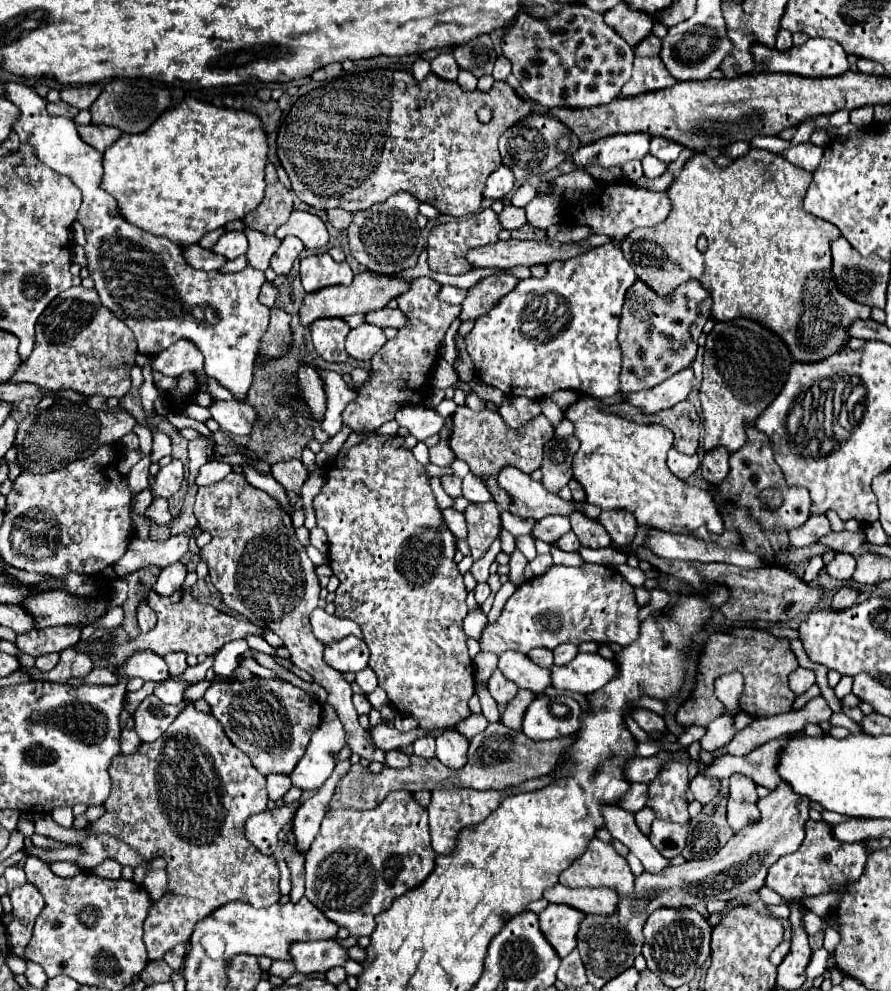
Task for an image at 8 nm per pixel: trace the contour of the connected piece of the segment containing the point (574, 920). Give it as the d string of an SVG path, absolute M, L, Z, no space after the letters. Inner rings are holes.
M549 904L543 912L539 912L541 932L549 938L549 944L557 950L557 954L567 956L575 948L575 936L583 916L583 912L561 904Z

